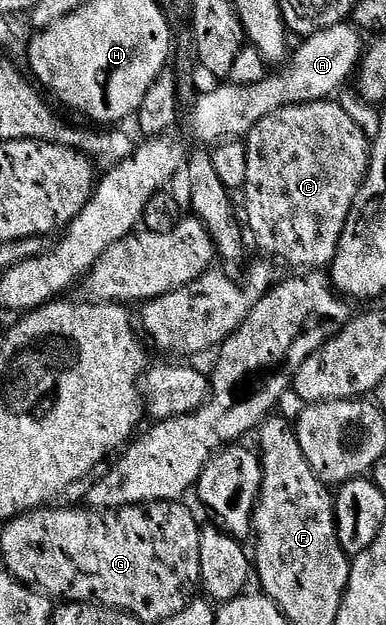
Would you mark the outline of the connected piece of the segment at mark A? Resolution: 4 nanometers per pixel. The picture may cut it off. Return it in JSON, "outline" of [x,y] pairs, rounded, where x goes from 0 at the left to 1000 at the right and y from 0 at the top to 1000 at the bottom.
{"outline":[[[891,34],[852,46],[793,58],[775,77],[751,83],[749,93],[720,109],[723,120],[694,118],[650,136],[614,136],[596,130],[503,157],[490,187],[490,206],[523,230],[632,221],[655,200],[728,171],[749,166],[808,165],[824,158],[855,160],[858,152],[899,125],[922,118],[946,80],[933,45]]]}

